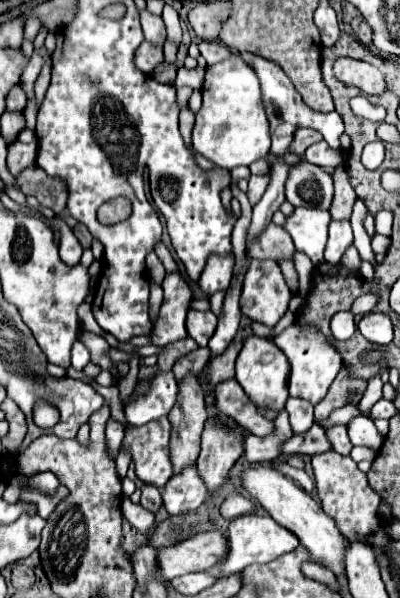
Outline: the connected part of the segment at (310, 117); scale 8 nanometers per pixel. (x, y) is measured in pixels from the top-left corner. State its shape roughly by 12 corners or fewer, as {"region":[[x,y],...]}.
{"region":[[243,54],[261,82],[271,152],[285,154],[301,126],[342,151],[337,112],[311,110],[283,68]]}

